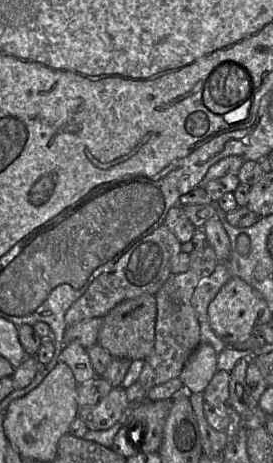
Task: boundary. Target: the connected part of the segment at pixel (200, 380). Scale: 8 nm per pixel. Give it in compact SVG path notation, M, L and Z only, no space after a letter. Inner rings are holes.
M200 343L185 364L179 378L189 393L203 393L217 369L218 354L207 343Z

